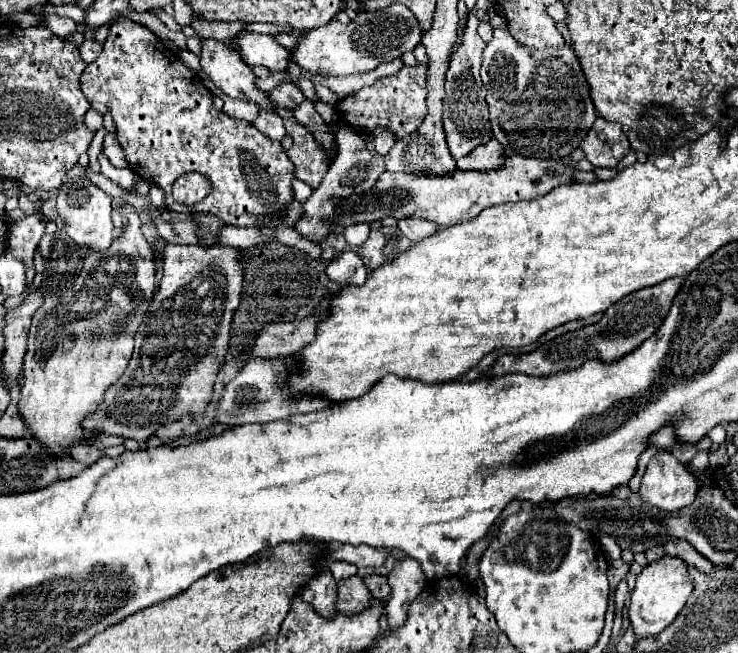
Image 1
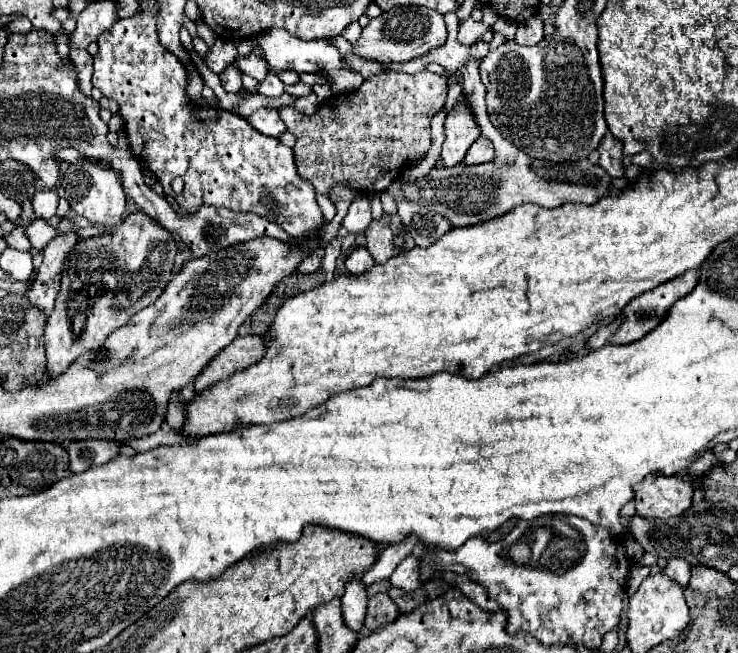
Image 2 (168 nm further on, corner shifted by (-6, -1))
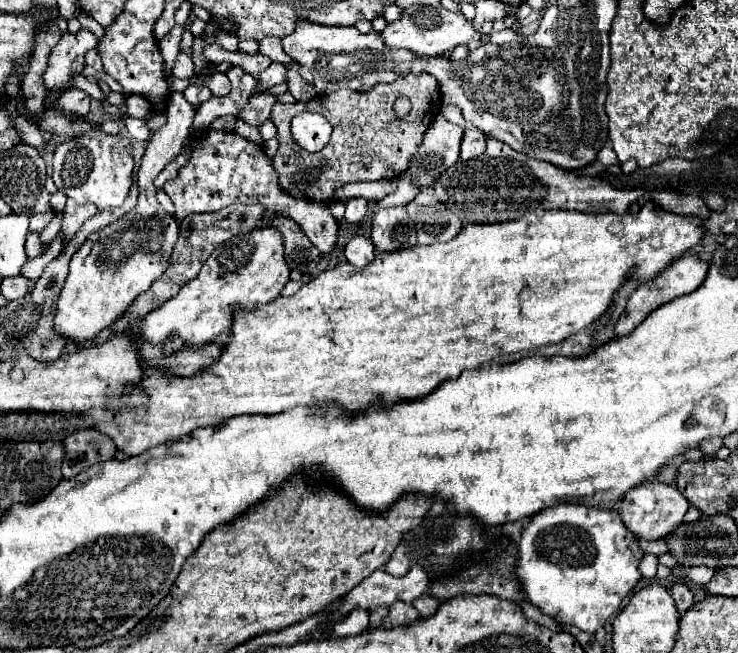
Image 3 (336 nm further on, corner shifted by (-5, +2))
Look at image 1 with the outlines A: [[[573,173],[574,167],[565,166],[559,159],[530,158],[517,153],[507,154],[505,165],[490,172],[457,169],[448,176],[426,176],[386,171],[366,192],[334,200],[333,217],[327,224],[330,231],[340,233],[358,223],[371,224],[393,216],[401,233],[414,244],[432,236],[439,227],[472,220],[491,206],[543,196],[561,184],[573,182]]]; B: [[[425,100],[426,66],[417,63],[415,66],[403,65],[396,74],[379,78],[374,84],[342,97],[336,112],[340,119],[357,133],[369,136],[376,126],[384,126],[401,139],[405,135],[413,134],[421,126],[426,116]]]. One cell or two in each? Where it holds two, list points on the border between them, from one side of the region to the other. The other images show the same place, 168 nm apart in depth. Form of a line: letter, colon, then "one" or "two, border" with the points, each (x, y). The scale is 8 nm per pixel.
A: two, border (398, 221), (404, 217), (416, 217), (433, 221), (440, 226)
B: one

